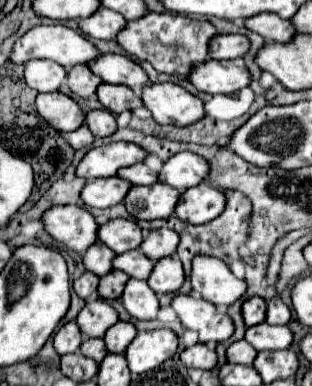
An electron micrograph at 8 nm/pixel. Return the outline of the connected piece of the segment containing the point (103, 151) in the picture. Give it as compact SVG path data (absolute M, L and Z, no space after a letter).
M112 142L104 146L94 146L78 162L76 176L84 180L114 176L118 168L132 166L134 162L144 158L146 158L146 152L140 146L128 144L128 142Z

